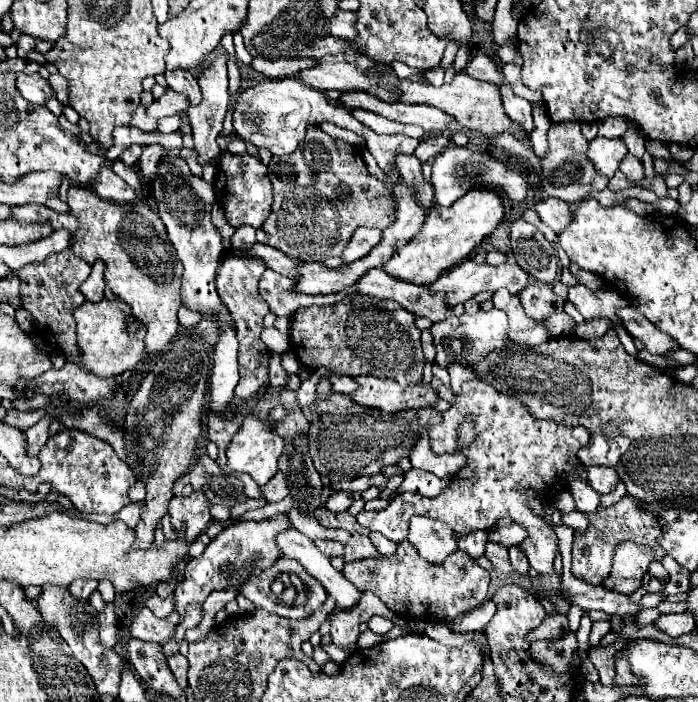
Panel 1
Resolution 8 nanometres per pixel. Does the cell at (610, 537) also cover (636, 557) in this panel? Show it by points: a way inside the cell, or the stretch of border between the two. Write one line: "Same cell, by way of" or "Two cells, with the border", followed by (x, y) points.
Two cells, with the border (602, 585), (603, 580), (611, 571), (613, 552), (619, 544), (629, 541), (638, 544), (638, 547), (647, 547), (650, 551), (654, 551), (659, 546)

